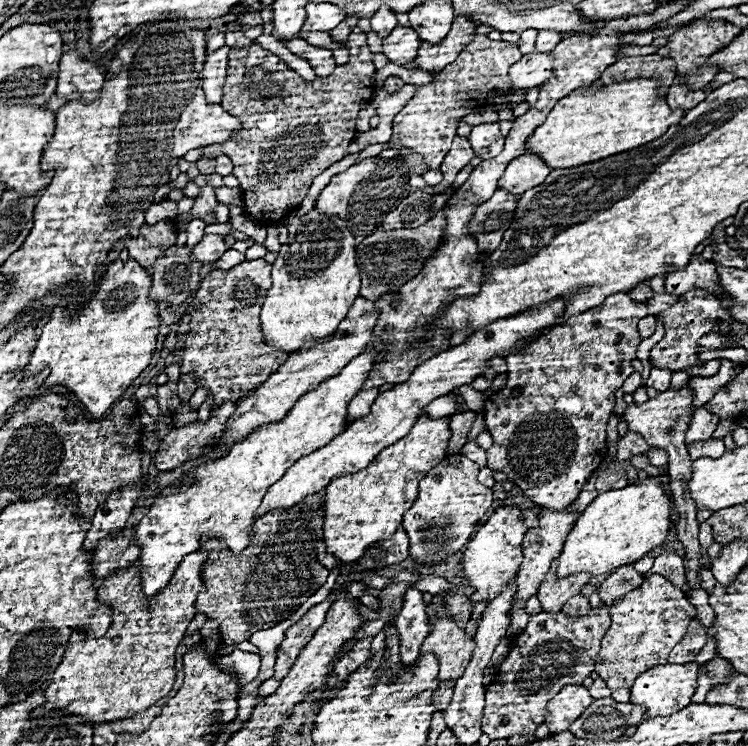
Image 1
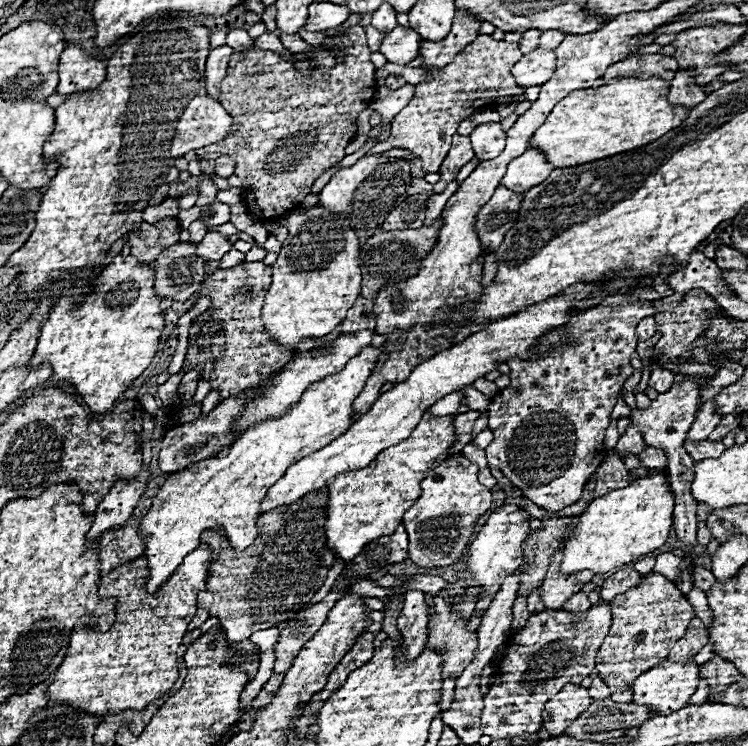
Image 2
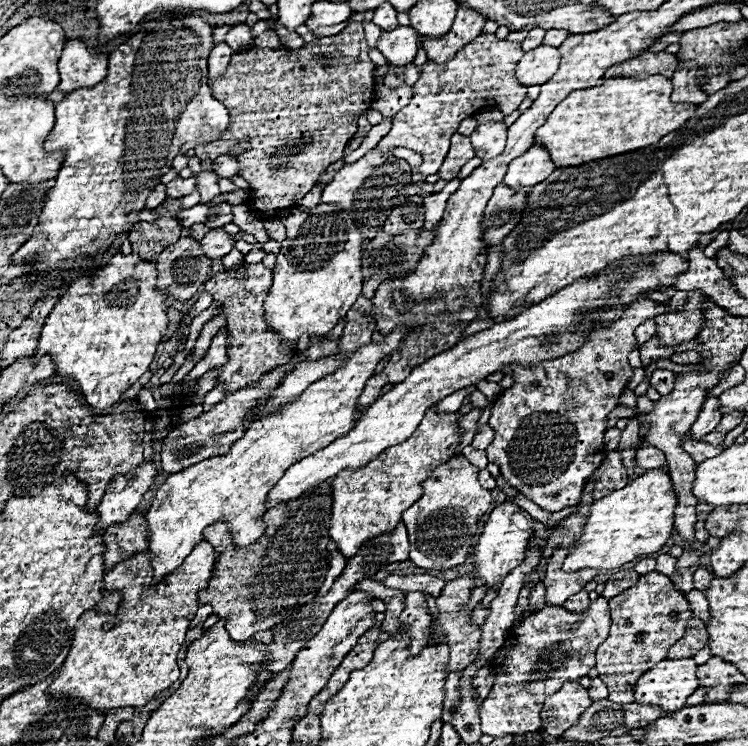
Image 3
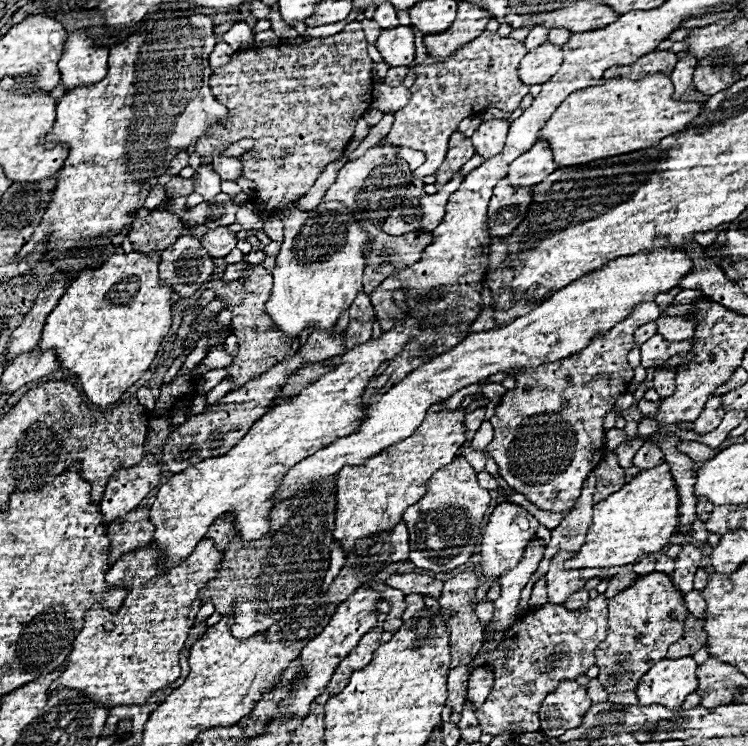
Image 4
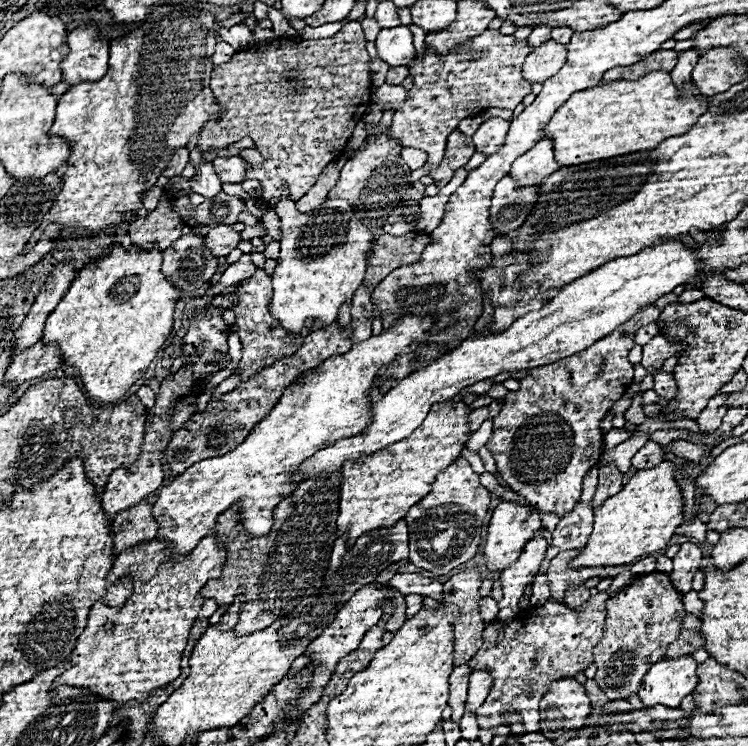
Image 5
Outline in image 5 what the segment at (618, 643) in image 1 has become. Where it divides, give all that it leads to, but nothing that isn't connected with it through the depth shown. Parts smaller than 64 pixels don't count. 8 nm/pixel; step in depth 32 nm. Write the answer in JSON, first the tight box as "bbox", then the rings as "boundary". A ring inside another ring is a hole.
{"bbox":[594,572,684,700],"boundary":[[[650,572],[650,574],[638,574],[630,586],[622,588],[616,596],[612,596],[606,602],[606,622],[604,622],[604,638],[594,646],[594,664],[598,666],[598,672],[594,680],[598,682],[600,690],[608,696],[608,700],[622,700],[628,696],[638,694],[638,688],[648,674],[650,666],[660,662],[666,654],[668,644],[678,638],[680,634],[680,614],[684,612],[682,594],[672,586],[670,578],[662,572]]]}

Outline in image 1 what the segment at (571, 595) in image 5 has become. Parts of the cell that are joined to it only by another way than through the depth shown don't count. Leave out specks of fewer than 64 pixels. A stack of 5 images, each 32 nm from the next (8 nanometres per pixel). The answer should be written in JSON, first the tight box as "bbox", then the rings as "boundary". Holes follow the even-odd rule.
{"bbox":[562,594,590,616],"boundary":[[[576,594],[574,598],[570,598],[564,606],[562,606],[562,612],[570,614],[570,616],[584,616],[590,612],[590,602],[586,596],[582,594]]]}

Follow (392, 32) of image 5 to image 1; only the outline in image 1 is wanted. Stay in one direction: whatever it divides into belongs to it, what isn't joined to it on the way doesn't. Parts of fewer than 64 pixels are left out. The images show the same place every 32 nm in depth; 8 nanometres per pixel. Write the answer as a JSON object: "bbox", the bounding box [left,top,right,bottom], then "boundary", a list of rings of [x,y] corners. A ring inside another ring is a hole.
{"bbox":[382,26,422,66],"boundary":[[[398,26],[398,28],[394,28],[394,32],[390,32],[390,36],[386,36],[386,40],[382,44],[382,54],[390,62],[404,66],[418,56],[420,42],[422,42],[420,36],[412,28]]]}

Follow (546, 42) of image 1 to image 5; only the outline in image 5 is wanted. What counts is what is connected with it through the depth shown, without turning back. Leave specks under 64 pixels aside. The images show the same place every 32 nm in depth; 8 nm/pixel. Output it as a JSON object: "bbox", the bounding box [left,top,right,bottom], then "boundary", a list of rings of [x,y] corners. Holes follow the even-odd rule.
{"bbox":[552,26,574,44],"boundary":[[[560,26],[560,28],[554,28],[552,30],[552,40],[556,40],[556,42],[560,42],[560,44],[566,44],[566,42],[570,42],[570,36],[574,34],[574,30],[570,28],[570,26]]]}

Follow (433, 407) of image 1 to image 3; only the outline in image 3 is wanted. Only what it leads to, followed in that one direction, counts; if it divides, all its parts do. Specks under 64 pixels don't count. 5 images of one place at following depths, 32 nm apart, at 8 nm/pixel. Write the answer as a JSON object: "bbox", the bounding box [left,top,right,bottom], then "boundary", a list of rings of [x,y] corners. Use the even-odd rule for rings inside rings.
{"bbox":[436,384,478,412],"boundary":[[[476,384],[466,386],[466,388],[462,388],[462,390],[458,390],[458,392],[450,394],[448,398],[444,398],[442,402],[438,402],[438,404],[436,404],[436,406],[438,406],[438,412],[456,412],[456,410],[458,410],[458,406],[462,404],[462,400],[464,400],[468,394],[472,394],[474,390],[478,390],[478,388],[476,388]]]}

